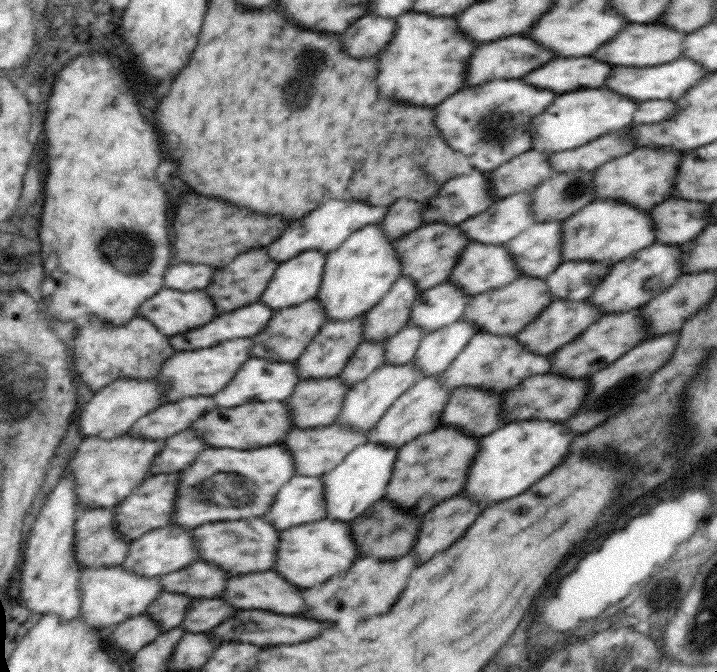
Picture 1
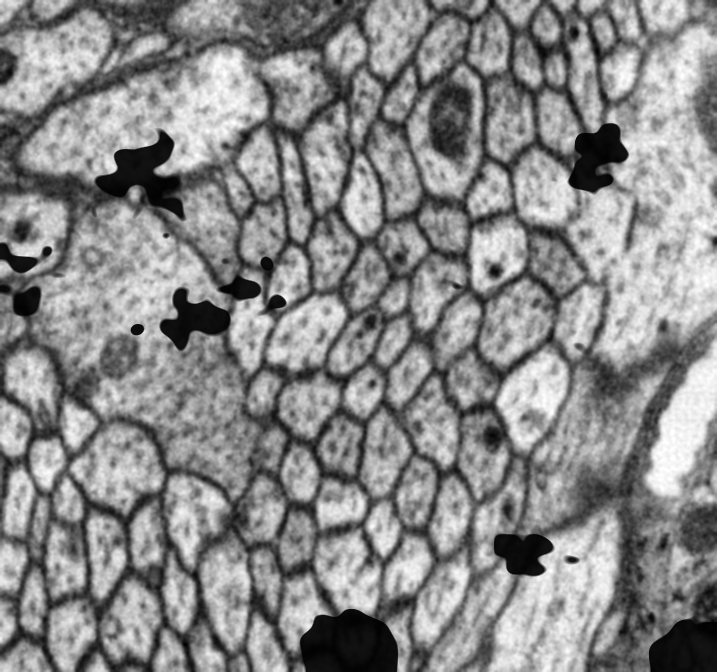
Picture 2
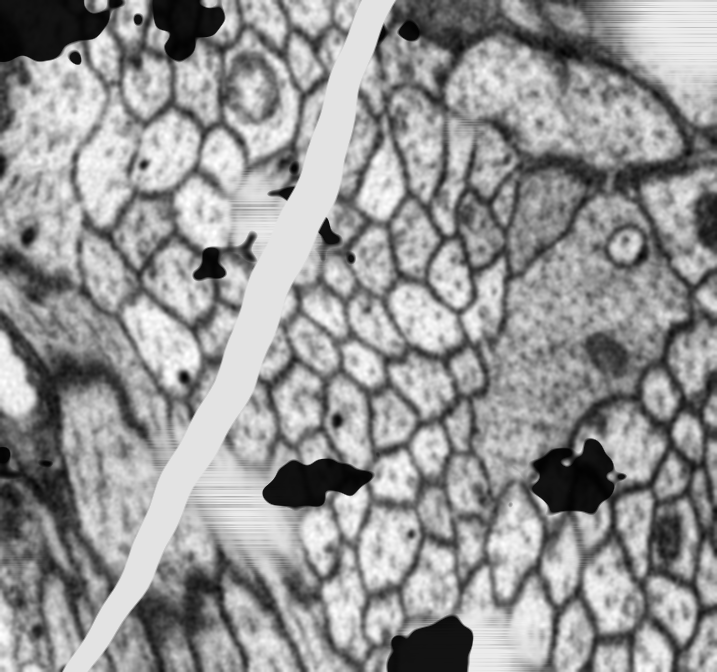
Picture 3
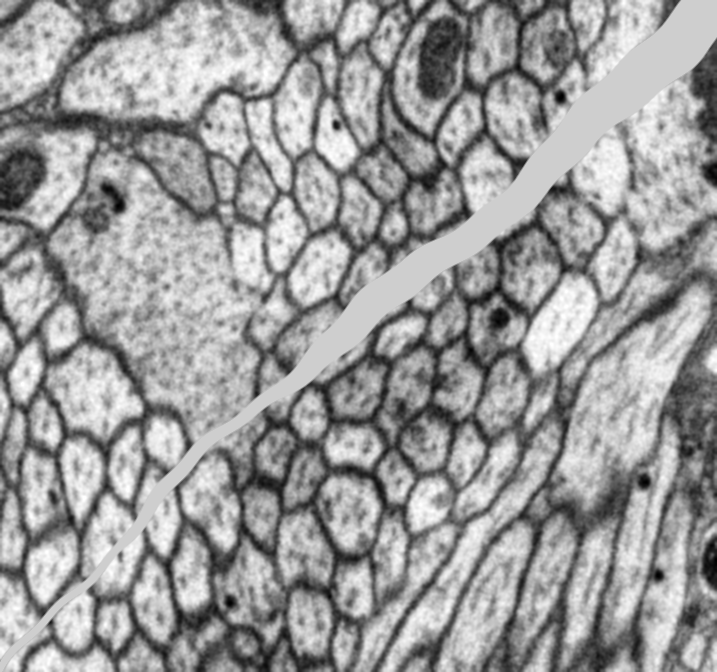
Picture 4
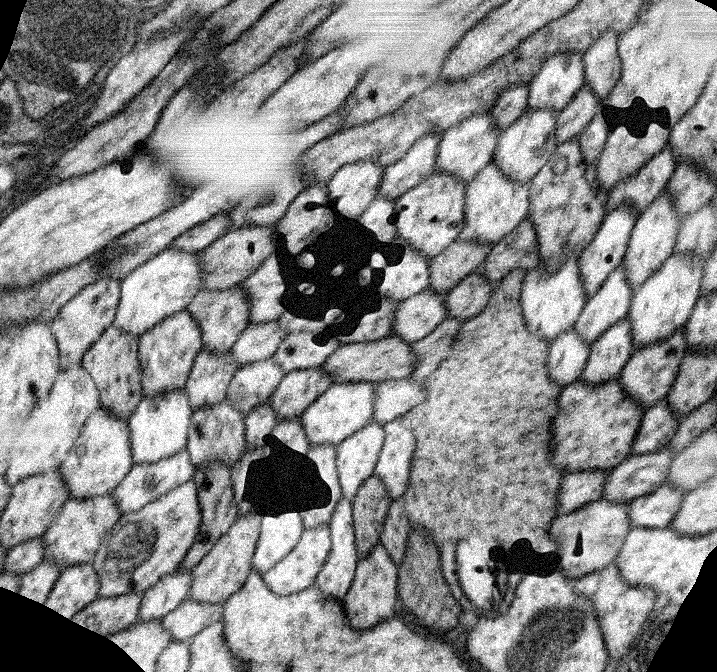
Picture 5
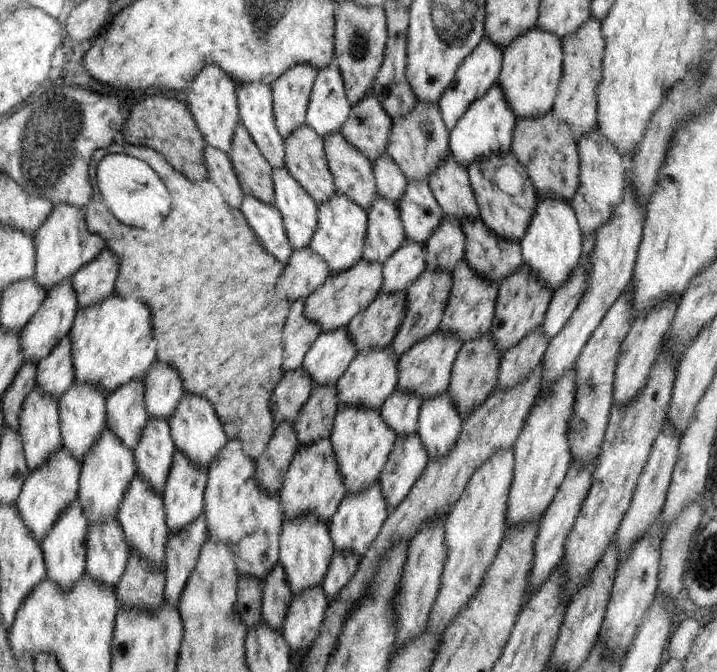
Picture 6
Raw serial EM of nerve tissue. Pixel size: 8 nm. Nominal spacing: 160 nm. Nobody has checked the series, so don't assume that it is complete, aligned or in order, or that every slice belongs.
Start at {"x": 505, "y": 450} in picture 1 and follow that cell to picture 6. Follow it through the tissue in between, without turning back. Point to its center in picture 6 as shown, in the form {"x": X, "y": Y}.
{"x": 550, "y": 248}

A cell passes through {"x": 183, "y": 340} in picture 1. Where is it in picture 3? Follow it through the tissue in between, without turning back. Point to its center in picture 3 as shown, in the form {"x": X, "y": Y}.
{"x": 461, "y": 141}

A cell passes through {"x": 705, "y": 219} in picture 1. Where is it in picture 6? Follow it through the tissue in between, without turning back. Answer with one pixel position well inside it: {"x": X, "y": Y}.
{"x": 354, "y": 526}

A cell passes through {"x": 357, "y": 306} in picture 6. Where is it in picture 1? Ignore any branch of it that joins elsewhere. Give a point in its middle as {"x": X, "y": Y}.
{"x": 427, "y": 254}

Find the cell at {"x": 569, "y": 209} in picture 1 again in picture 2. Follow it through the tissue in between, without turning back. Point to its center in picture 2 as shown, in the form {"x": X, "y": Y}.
{"x": 297, "y": 538}

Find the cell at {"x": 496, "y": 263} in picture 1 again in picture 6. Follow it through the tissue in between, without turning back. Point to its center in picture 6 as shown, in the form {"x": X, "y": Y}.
{"x": 371, "y": 329}

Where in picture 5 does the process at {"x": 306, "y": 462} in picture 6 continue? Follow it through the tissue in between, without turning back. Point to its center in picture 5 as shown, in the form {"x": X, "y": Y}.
{"x": 498, "y": 205}

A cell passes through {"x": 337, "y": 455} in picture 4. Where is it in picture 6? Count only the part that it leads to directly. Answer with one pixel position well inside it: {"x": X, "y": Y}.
{"x": 370, "y": 377}

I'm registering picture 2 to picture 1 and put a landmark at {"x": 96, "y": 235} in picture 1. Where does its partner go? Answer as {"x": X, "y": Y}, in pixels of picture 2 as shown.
{"x": 170, "y": 126}

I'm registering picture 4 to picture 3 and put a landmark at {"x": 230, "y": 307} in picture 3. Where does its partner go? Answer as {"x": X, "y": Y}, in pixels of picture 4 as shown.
{"x": 482, "y": 328}

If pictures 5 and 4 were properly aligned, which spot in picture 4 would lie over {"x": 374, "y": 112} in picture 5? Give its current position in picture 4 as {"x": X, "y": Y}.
{"x": 454, "y": 542}

